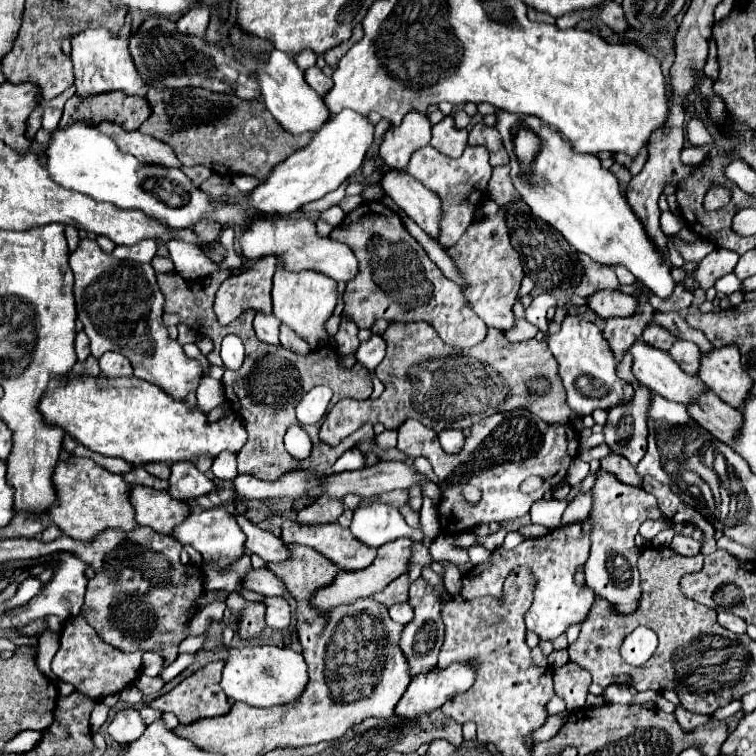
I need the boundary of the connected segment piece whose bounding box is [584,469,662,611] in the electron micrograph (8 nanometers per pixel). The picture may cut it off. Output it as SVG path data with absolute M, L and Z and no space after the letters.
M598 469L596 483L590 493L594 501L588 517L588 521L592 523L592 535L590 535L592 551L584 565L586 585L606 601L616 605L618 611L634 611L634 603L638 603L638 591L640 591L638 569L636 569L640 547L636 547L634 537L638 533L638 527L646 519L658 519L662 517L662 513L652 493L646 493L642 487L626 485L602 469Z

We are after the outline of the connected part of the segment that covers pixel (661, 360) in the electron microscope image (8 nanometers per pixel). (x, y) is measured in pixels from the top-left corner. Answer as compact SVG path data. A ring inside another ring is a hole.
M638 339L638 341L628 349L628 353L630 353L632 359L634 359L634 363L632 363L632 373L634 373L634 377L638 379L638 383L644 385L644 387L648 387L648 389L652 389L652 391L656 391L656 393L660 393L664 399L670 399L670 401L674 401L674 403L688 405L690 401L694 401L694 399L706 389L706 385L704 385L698 377L686 375L686 373L678 367L678 363L674 363L674 361L670 359L670 355L668 355L666 351L656 349L656 347L652 347L652 345L646 345L642 339Z

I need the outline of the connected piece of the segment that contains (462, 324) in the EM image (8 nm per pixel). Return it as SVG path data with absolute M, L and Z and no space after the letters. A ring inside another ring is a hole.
M364 201L352 209L344 221L332 229L330 239L346 243L360 263L358 275L346 283L342 313L360 329L370 329L376 319L400 323L426 321L438 331L440 339L458 349L472 347L486 337L488 327L466 303L462 287L444 277L420 243L406 231L400 217L380 201Z

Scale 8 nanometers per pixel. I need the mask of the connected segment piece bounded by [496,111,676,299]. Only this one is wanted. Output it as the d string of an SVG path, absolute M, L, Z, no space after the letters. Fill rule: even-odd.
M498 111L496 129L502 135L504 147L510 155L512 183L534 215L546 219L576 251L590 255L598 263L624 265L652 293L662 299L670 297L676 283L670 277L668 261L656 251L656 247L652 247L640 219L630 211L616 177L608 169L602 169L596 155L578 155L570 151L570 145L566 139L562 139L560 131L534 115ZM520 129L534 131L542 141L530 169L522 169L514 153L514 137Z

